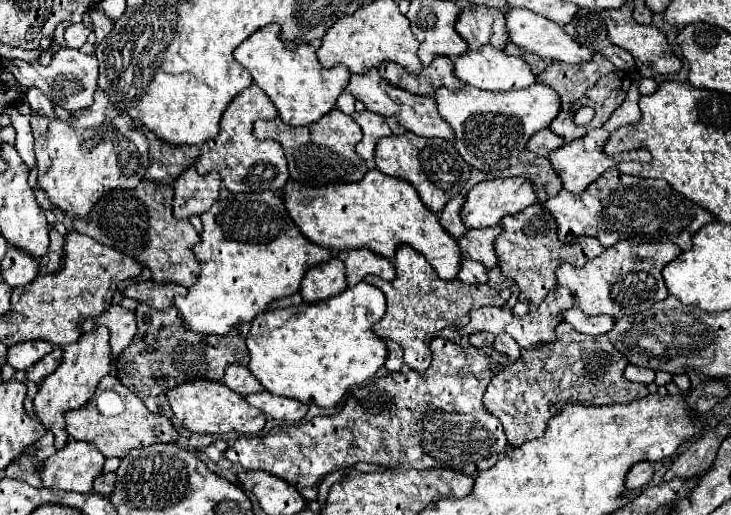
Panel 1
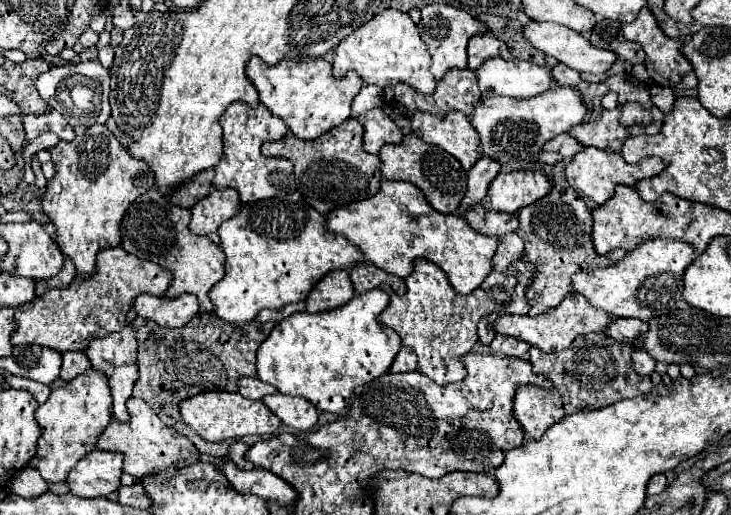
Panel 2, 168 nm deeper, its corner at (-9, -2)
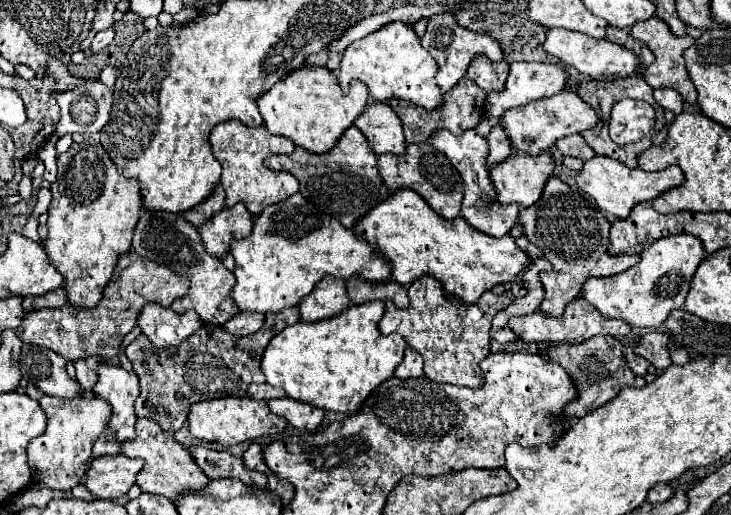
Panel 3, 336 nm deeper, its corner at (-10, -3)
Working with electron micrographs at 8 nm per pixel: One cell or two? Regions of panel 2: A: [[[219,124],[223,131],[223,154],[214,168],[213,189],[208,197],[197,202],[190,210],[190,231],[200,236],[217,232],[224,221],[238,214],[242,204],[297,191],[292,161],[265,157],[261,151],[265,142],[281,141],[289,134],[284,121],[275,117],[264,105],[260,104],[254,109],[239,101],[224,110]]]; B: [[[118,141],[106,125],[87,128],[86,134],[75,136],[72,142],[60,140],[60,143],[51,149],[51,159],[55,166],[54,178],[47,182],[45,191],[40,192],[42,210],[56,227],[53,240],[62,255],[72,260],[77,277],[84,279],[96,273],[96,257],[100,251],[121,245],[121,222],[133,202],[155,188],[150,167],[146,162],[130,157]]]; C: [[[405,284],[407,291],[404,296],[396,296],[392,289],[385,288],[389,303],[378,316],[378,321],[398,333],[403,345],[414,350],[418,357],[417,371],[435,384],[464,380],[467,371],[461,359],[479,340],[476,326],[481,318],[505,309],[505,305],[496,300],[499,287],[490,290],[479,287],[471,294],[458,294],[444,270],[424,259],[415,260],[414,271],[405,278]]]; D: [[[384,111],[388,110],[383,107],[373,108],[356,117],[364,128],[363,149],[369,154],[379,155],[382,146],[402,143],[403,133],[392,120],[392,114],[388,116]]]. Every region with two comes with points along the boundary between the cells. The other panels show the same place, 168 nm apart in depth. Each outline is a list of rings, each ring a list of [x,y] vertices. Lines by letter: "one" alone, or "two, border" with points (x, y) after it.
A: two, border (213, 188), (235, 189), (242, 203)
B: one
C: one
D: one

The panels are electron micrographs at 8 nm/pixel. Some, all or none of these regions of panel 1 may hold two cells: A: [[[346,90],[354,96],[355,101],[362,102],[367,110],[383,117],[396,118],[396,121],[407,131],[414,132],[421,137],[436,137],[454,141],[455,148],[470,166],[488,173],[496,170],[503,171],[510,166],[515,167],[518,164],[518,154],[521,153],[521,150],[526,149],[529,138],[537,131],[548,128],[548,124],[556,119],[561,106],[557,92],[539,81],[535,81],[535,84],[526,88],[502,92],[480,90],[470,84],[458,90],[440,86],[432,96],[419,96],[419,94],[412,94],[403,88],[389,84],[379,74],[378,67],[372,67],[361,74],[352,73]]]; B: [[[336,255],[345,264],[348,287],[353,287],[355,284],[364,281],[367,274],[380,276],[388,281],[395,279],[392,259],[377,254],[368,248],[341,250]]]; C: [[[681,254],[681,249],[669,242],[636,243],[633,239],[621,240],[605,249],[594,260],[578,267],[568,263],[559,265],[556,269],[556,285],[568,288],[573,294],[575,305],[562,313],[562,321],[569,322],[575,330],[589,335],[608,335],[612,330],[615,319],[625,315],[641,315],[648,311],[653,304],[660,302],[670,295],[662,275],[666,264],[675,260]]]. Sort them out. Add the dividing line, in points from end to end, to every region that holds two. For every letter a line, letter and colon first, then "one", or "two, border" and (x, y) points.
A: two, border (432, 96), (440, 117), (452, 131), (452, 140)
B: one
C: two, border (575, 305), (588, 314), (612, 315), (615, 318)

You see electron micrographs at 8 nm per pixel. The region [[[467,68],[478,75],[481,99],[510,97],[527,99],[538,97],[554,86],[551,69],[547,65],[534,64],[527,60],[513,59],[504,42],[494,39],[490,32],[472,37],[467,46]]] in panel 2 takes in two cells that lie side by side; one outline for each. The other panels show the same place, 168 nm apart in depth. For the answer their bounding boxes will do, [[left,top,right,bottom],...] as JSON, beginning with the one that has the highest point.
[[467,32,513,72],[476,58,554,99]]

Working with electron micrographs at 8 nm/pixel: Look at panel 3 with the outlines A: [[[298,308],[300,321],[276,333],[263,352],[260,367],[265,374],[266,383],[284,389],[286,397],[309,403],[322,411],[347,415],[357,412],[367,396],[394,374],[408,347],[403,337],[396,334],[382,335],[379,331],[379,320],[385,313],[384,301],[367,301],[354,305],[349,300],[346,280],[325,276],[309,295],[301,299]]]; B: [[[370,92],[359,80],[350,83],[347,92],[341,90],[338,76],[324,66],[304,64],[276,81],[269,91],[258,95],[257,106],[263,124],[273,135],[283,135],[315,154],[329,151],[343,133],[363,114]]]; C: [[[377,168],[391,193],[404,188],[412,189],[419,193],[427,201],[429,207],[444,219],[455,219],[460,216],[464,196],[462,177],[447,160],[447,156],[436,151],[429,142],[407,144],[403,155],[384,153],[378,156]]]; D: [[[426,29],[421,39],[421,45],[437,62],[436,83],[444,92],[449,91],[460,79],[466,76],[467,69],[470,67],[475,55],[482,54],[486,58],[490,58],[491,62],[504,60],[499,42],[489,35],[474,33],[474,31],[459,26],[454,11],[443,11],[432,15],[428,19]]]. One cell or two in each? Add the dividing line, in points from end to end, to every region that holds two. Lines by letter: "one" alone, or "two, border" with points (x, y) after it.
A: two, border (351, 303), (334, 316), (316, 321), (300, 320)
B: one
C: one
D: one

